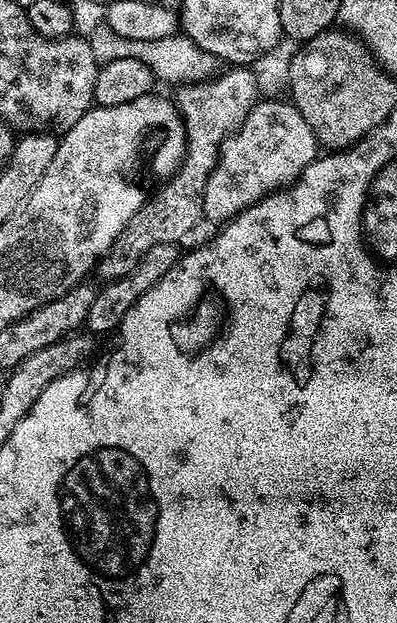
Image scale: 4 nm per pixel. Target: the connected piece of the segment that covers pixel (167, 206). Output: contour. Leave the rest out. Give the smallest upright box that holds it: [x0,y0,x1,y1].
[97,65,261,280]

